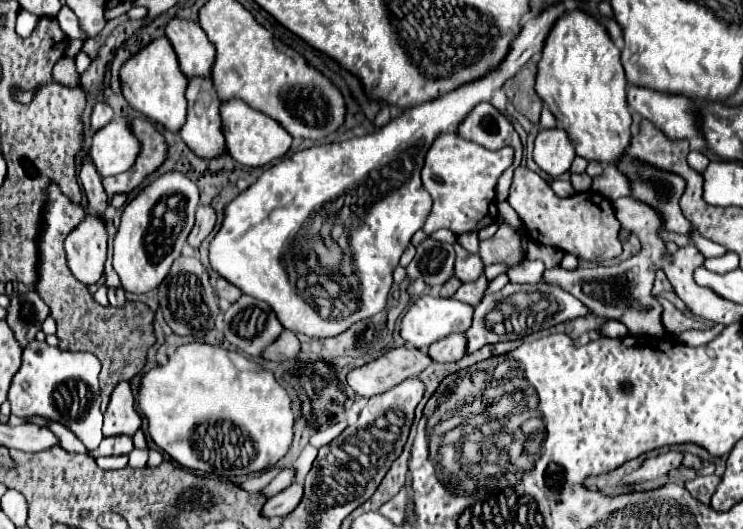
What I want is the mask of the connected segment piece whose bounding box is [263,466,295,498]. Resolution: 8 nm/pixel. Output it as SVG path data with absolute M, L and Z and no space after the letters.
M291 466L291 468L285 468L285 470L281 470L265 488L263 488L263 494L265 496L275 496L277 492L281 492L283 488L287 488L291 482L295 480L295 468Z

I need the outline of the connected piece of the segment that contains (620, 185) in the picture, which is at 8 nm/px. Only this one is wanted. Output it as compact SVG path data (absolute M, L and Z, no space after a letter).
M607 164L603 168L603 174L601 176L595 176L593 178L593 186L591 186L593 192L599 192L599 194L605 194L605 198L609 198L611 202L621 198L621 196L629 196L629 182L627 178L611 164Z

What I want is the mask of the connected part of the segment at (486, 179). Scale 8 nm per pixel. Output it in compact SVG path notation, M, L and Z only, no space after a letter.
M441 134L427 152L425 166L421 170L423 188L433 198L433 210L423 226L425 234L433 234L439 228L449 228L455 234L477 232L495 222L495 184L499 176L513 162L512 147L498 151L487 150L475 142L467 142L453 134Z

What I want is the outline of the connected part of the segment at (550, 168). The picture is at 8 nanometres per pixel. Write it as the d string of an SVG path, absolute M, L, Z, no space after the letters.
M563 128L541 130L537 134L533 160L543 172L551 174L553 178L561 176L571 168L573 156L575 156L575 148Z

